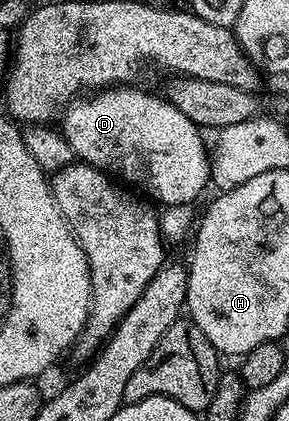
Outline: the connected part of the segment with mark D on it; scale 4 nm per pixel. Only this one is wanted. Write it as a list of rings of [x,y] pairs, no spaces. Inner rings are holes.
[[[110,87],[92,95],[78,96],[65,106],[59,132],[67,139],[78,162],[93,165],[122,182],[130,181],[125,182],[130,186],[138,185],[142,194],[150,193],[145,195],[154,202],[161,201],[162,206],[192,206],[193,200],[204,191],[205,184],[208,186],[211,181],[211,153],[205,150],[202,130],[164,96],[156,97],[153,93],[133,88],[137,87]]]

